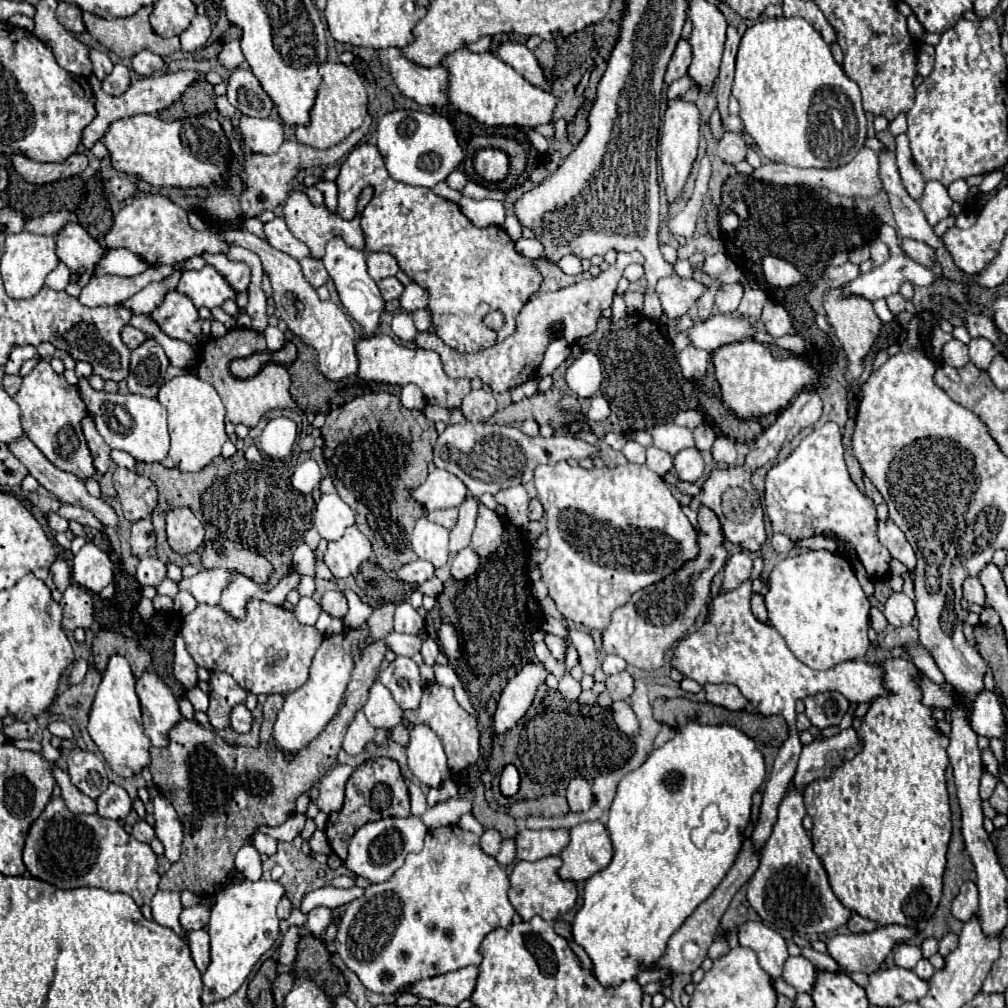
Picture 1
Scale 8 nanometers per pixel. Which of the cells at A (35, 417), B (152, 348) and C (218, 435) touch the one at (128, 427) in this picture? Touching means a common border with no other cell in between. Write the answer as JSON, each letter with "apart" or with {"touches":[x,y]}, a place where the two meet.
{"A":{"touches":[82,398]},"B":{"touches":[142,395]},"C":{"touches":[167,422]}}

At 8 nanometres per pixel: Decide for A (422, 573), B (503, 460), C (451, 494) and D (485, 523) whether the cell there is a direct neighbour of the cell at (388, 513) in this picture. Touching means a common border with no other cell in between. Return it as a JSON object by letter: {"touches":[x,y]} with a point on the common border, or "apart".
{"A":{"touches":[404,564]},"B":{"touches":[432,447]},"C":{"touches":[416,488]},"D":"apart"}

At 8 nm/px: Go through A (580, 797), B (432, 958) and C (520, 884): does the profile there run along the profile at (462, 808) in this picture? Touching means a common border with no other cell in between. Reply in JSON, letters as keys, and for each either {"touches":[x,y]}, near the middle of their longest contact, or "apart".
{"A":"apart","B":{"touches":[442,826]},"C":"apart"}

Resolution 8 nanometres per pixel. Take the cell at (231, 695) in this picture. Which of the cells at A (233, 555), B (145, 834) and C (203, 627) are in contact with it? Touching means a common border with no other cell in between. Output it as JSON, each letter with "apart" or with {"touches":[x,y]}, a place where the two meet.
{"A":"apart","B":"apart","C":{"touches":[233,678]}}

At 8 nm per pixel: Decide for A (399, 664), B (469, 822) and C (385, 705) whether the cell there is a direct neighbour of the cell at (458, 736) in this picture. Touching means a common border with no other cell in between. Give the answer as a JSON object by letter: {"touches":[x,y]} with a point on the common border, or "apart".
{"A":{"touches":[419,701]},"B":"apart","C":{"touches":[404,717]}}

